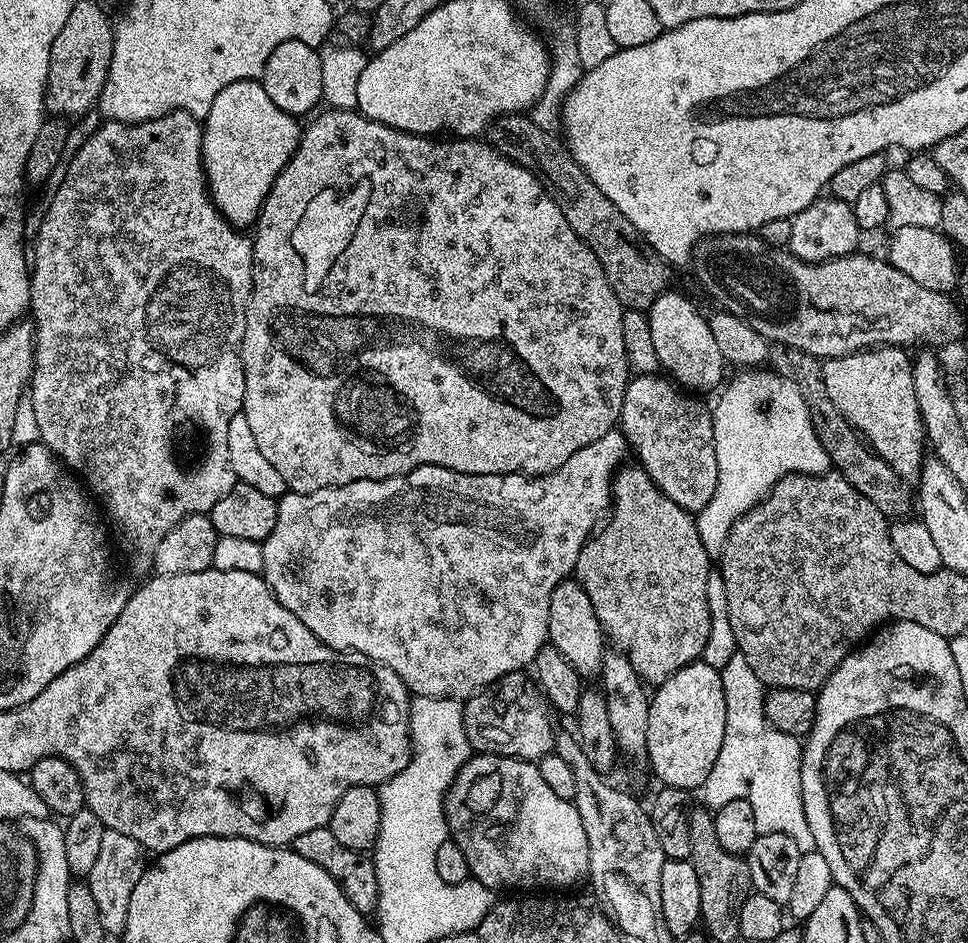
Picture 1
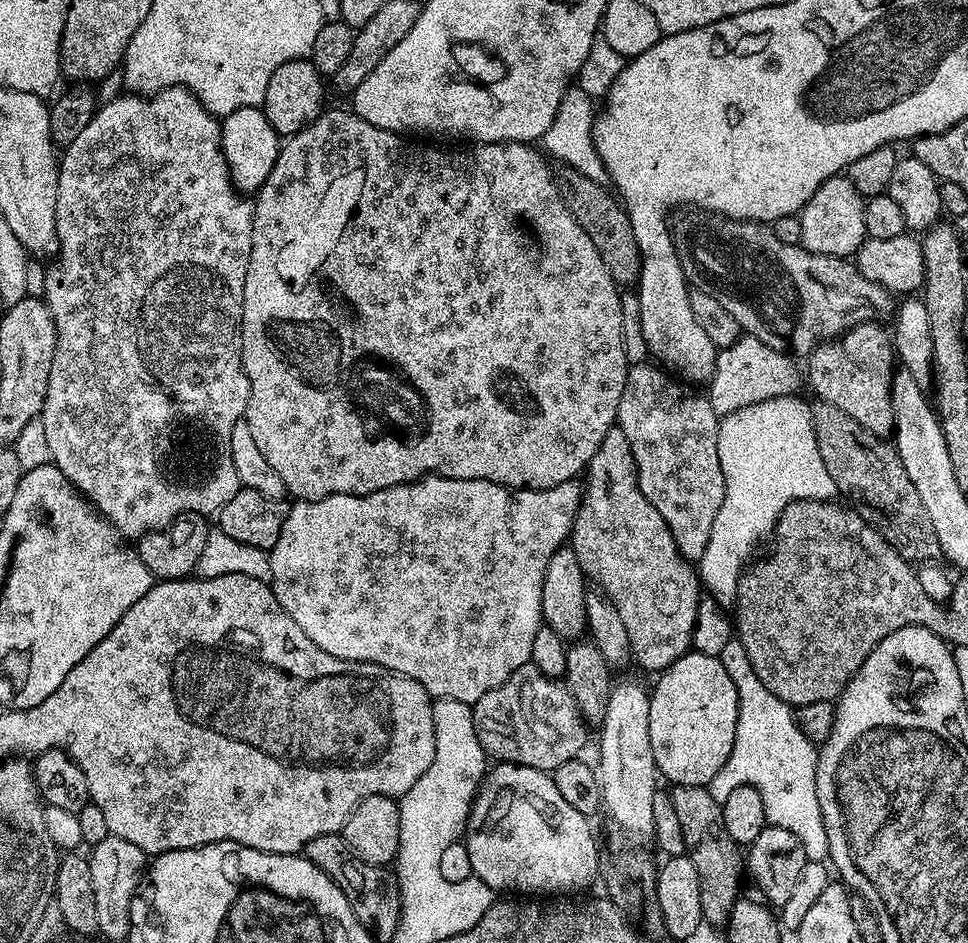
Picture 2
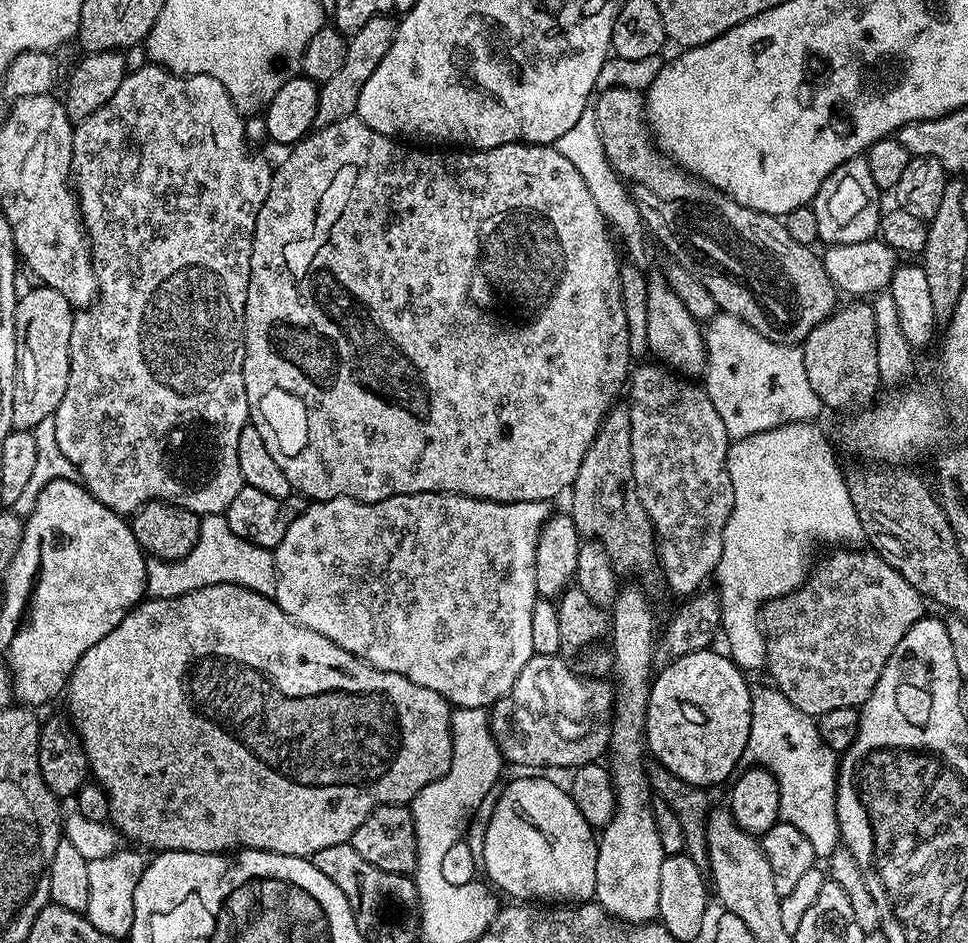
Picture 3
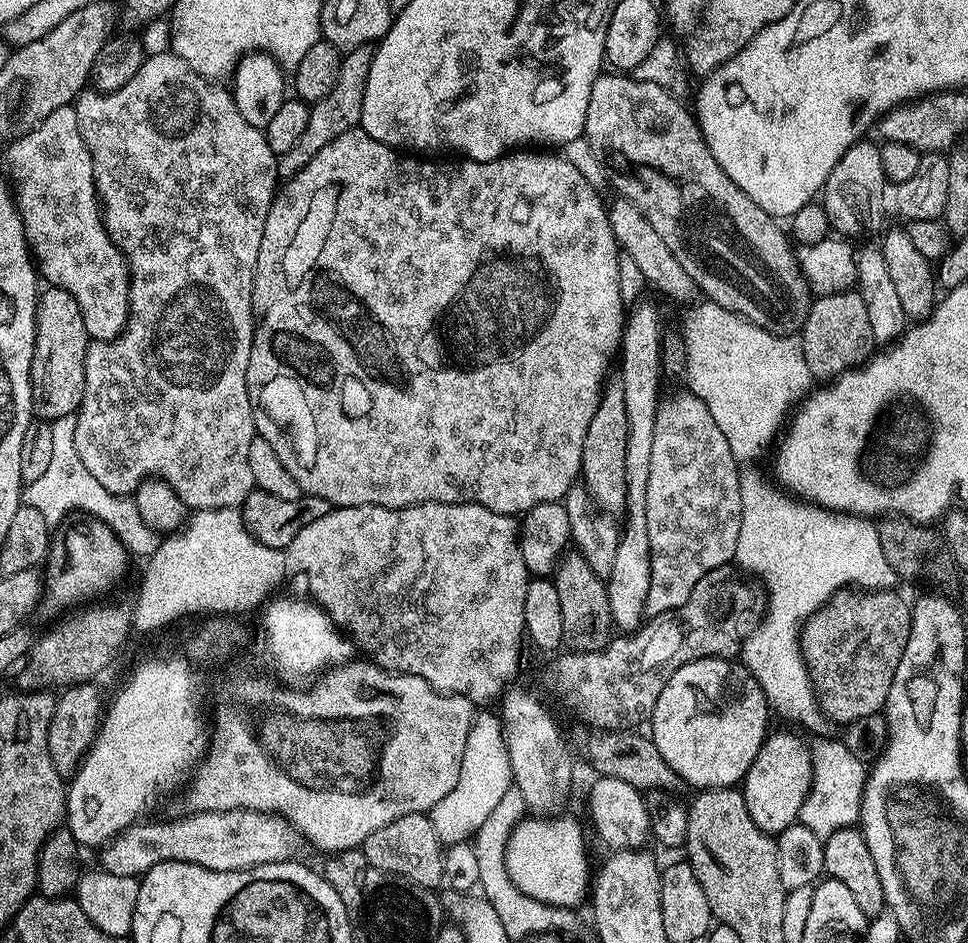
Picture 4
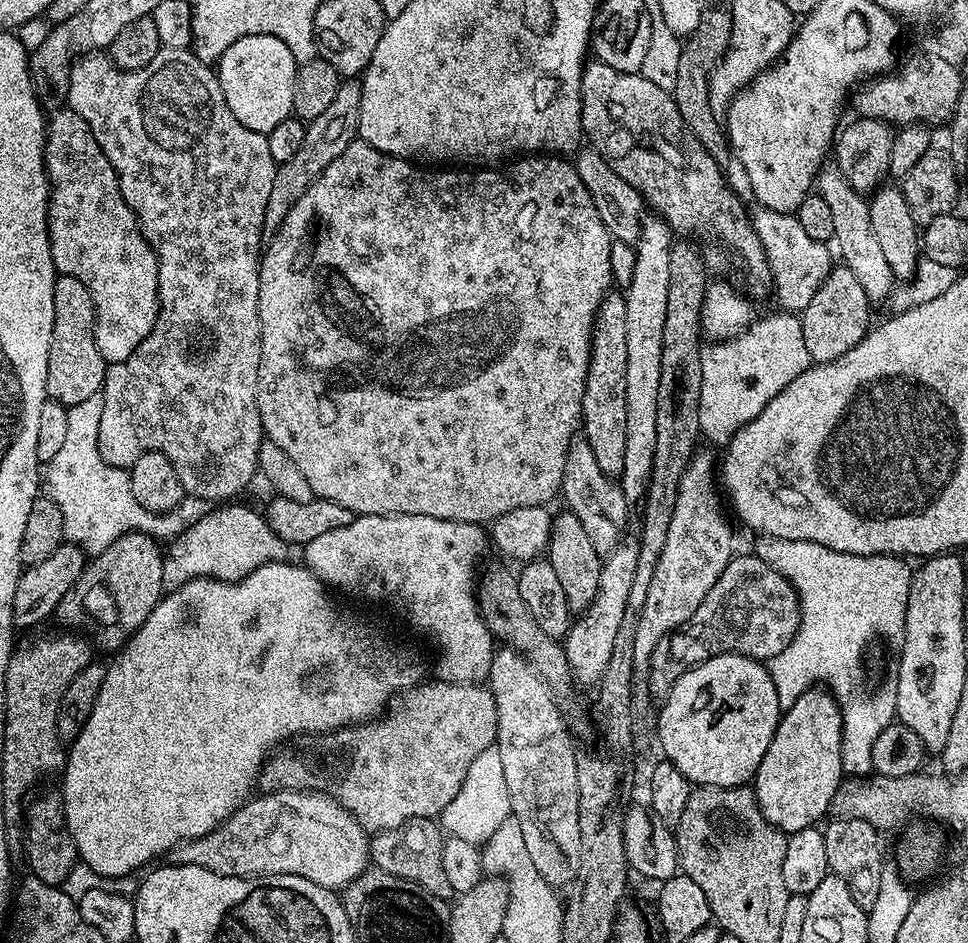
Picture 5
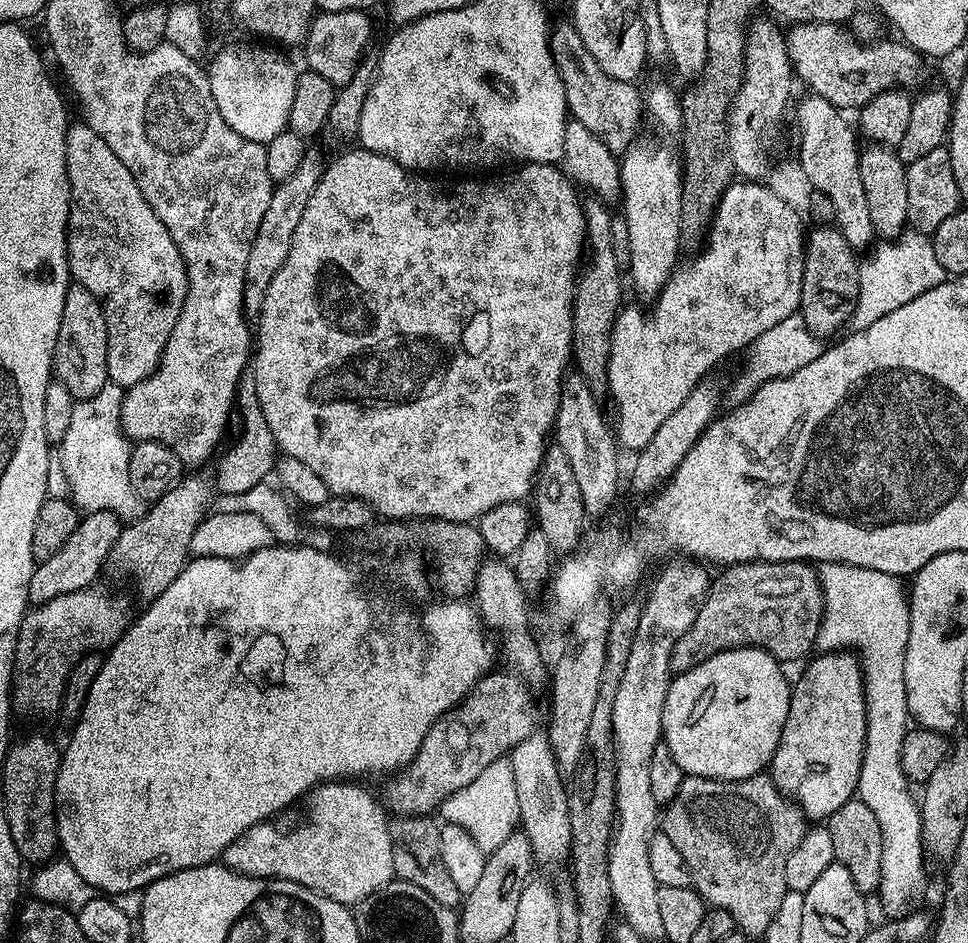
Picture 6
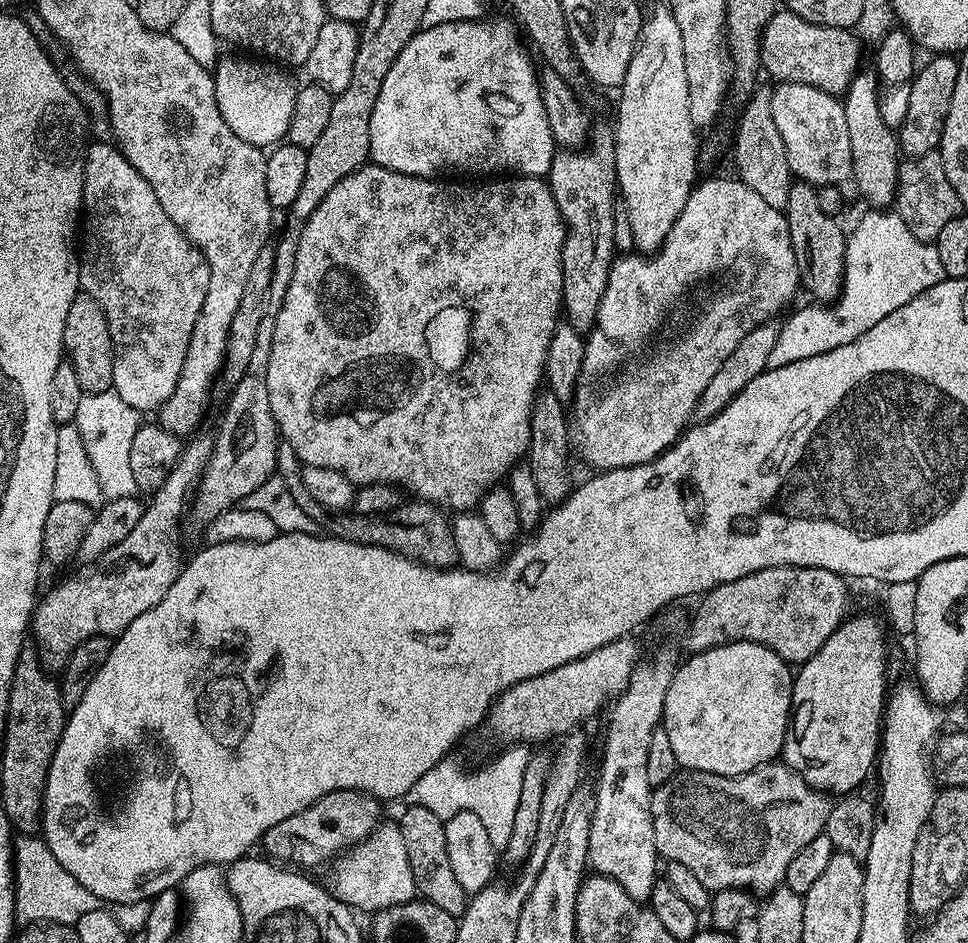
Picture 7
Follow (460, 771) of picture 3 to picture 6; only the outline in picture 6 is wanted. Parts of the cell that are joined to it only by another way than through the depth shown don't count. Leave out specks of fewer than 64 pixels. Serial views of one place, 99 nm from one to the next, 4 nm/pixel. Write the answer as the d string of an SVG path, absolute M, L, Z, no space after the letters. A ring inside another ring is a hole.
M501 758L490 762L470 786L462 786L462 790L446 798L442 805L443 819L450 824L462 826L478 842L478 846L485 854L492 853L517 831L520 824L518 808L518 793L514 782L514 770L508 758Z

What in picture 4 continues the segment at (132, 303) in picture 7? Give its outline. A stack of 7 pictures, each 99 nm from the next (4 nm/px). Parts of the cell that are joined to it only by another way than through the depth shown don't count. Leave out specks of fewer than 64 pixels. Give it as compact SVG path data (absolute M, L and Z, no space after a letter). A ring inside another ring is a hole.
M69 106L54 110L54 114L50 114L48 118L43 120L38 128L33 128L32 131L24 133L23 136L15 137L9 144L12 145L8 148L8 172L16 179L16 184L20 187L20 193L17 191L14 199L17 208L20 210L20 217L24 223L24 236L28 240L28 246L39 275L43 279L45 276L48 279L47 283L51 287L66 290L74 298L74 302L78 302L78 310L82 310L82 322L86 322L86 330L92 340L114 339L114 337L120 335L120 331L124 329L128 321L128 281L130 279L128 261L120 253L120 247L110 238L110 234L104 225L104 214L100 206L100 198L96 195L94 162L90 158L90 150L82 138L82 130L78 130L78 114L75 107Z

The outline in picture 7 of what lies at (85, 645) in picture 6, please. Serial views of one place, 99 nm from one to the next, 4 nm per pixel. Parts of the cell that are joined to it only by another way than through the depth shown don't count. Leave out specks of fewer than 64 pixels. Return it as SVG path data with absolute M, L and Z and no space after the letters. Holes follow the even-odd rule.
M193 435L183 445L179 462L174 466L174 470L170 470L170 478L166 478L166 482L162 482L159 490L151 493L150 499L145 503L144 513L138 526L134 526L134 530L130 530L130 534L126 534L126 538L122 538L122 542L118 542L118 546L106 550L106 554L91 561L90 566L85 567L88 569L81 576L72 576L69 580L54 585L45 596L43 593L39 597L36 611L32 613L30 636L31 639L36 639L34 644L39 649L40 662L43 667L49 670L63 669L64 665L68 663L68 655L82 642L86 642L86 638L91 636L115 638L126 630L126 626L130 626L130 622L134 622L134 618L146 614L146 610L158 606L158 602L162 602L162 598L166 598L166 590L170 590L170 586L174 586L182 567L180 519L183 516L185 519L202 474L212 457L213 437L200 435Z

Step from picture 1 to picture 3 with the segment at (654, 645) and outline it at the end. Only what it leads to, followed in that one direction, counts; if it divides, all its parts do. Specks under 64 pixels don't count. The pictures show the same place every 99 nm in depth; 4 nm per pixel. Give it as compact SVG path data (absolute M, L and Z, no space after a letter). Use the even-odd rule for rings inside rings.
M620 402L609 410L570 489L570 515L581 537L594 540L606 550L617 573L648 572L657 563L656 532L650 514L638 498L630 454L630 410Z

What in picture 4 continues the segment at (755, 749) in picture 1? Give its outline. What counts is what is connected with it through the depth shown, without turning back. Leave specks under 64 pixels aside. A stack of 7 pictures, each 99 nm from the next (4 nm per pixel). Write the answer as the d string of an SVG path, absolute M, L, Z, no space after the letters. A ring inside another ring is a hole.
M820 740L811 745L812 784L808 788L808 797L800 811L799 823L810 826L814 834L827 838L834 830L851 828L860 818L860 799L864 793L864 782L869 769L859 755L849 748L847 743L836 740Z

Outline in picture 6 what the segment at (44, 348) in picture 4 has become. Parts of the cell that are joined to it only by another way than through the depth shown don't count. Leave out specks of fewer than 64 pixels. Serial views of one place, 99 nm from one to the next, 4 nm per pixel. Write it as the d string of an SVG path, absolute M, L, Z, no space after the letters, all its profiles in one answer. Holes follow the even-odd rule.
M72 282L69 283L66 290L66 302L62 306L62 322L58 330L56 339L56 355L54 357L54 376L70 390L70 394L76 397L77 401L90 398L102 390L102 386L109 383L108 367L106 358L108 357L108 331L106 330L106 318L104 317L104 308L100 305L100 300L86 290L86 286Z

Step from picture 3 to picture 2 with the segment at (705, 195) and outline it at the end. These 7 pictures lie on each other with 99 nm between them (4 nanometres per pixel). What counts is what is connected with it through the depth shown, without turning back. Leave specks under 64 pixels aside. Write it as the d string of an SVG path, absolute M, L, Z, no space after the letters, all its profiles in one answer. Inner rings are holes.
M680 210L675 213L670 227L685 281L692 288L710 294L710 298L718 298L718 303L729 314L734 314L734 322L738 322L747 335L766 342L766 346L779 352L804 358L818 345L841 336L849 328L884 318L880 316L893 315L893 293L878 286L878 282L870 282L855 263L843 256L814 254L799 244L778 242L778 234L774 234L767 223L731 220L728 216L703 210Z

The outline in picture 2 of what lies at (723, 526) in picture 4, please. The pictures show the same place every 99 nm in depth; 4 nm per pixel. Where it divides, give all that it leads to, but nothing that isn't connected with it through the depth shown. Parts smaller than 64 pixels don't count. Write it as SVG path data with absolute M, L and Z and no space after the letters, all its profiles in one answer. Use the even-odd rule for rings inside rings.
M651 362L629 367L622 402L618 402L616 424L630 442L642 494L646 494L650 506L666 518L666 526L670 526L670 534L674 534L674 542L685 560L699 562L706 550L706 542L710 542L710 530L718 510L722 510L726 494L722 462L718 462L720 420L707 395L699 396L695 387L673 378L663 367L660 368L655 368Z

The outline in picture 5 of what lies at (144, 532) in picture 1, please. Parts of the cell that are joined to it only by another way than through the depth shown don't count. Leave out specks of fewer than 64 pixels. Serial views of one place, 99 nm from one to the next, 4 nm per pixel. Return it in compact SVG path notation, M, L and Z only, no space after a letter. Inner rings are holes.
M161 48L158 54L154 54L154 59L152 61L146 62L146 66L142 66L138 70L130 70L129 72L113 64L112 61L108 59L107 55L85 54L77 59L70 70L70 86L68 87L66 104L72 111L80 115L82 122L86 122L86 126L90 126L90 130L94 134L98 146L102 146L102 154L106 154L106 158L110 158L110 166L114 166L116 177L118 178L118 186L122 190L122 198L126 198L130 210L136 215L136 223L140 226L140 232L146 238L148 245L154 250L156 260L160 263L160 269L158 270L158 290L156 291L160 299L160 313L156 315L156 321L150 330L150 334L138 346L138 350L134 350L134 354L130 354L130 358L126 358L117 364L108 364L104 373L104 387L102 389L104 401L102 402L102 416L98 422L98 450L107 464L125 470L131 469L134 461L138 458L142 458L142 454L146 454L147 452L161 452L162 454L166 454L166 458L170 458L170 466L174 466L174 470L178 470L178 478L182 482L182 486L187 495L206 498L213 502L231 501L233 498L239 497L236 495L251 482L252 475L254 477L257 475L258 450L260 449L260 441L262 439L258 402L256 401L256 375L258 374L258 362L260 361L260 315L258 314L258 286L260 285L260 257L262 255L262 240L260 244L260 236L262 237L262 229L264 227L266 202L270 198L270 186L274 186L274 174L278 167L274 162L274 158L270 158L268 137L262 133L256 133L254 130L247 129L246 126L231 113L230 106L227 105L226 98L223 97L222 86L219 84L217 73L213 71L209 65L203 64L203 62L197 58L195 51L187 48L183 48L182 50Z

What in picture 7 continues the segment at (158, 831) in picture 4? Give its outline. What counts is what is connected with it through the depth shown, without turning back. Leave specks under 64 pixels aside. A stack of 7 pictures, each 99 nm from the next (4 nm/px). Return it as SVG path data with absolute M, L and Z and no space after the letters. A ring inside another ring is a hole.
M399 823L377 824L365 840L352 845L339 857L336 866L326 884L331 895L349 909L361 908L367 914L375 914L392 904L405 904L417 895L414 870L410 870L410 858L406 854L406 842L402 842Z

